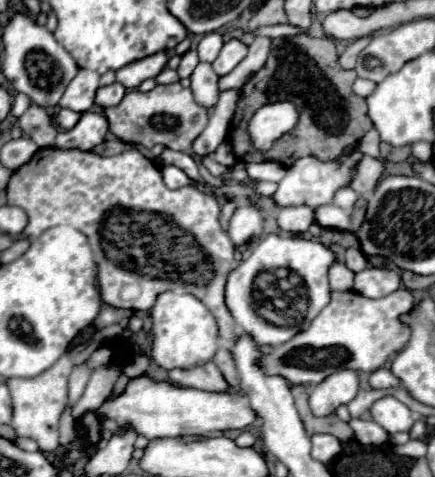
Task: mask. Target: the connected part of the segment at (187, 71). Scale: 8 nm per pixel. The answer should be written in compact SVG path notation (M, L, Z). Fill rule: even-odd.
M192 47L186 55L182 55L177 73L180 79L188 79L194 70L194 67L198 65L198 55L196 55L196 49Z

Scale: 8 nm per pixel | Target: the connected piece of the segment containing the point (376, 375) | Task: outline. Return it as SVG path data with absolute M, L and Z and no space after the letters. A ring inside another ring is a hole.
M384 367L374 371L374 373L370 373L368 383L370 383L372 389L388 389L388 387L398 387L400 385L400 381L392 375L392 371L384 369Z

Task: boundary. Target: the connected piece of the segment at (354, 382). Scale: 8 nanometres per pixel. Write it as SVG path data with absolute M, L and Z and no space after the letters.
M344 369L328 375L322 383L310 391L310 409L314 415L322 417L334 413L338 405L350 403L360 387L358 373L354 369Z

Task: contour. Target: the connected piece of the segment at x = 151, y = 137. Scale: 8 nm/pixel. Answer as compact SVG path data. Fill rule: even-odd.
M180 83L156 85L152 91L142 93L132 89L124 95L124 99L114 107L104 107L102 113L108 119L110 131L122 141L134 141L148 149L154 145L164 145L174 151L188 151L192 141L204 131L208 125L208 109L198 105L192 97L192 91L182 87Z

